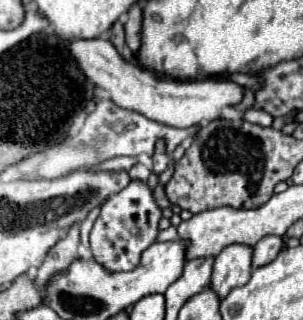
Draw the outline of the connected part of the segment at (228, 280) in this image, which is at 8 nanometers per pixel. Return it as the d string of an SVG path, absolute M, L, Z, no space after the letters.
M229 244L217 258L211 276L211 288L225 298L233 288L243 286L251 276L253 246L249 244Z

